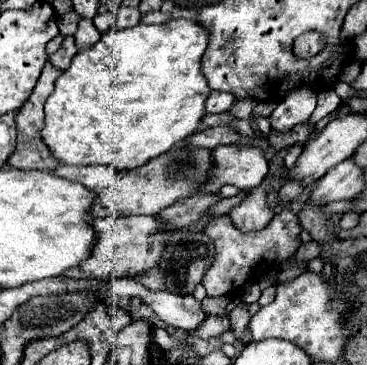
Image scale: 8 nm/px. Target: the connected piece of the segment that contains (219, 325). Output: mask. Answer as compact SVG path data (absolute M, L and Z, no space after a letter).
M209 316L209 318L205 320L203 328L199 328L199 332L193 332L193 334L207 340L207 338L211 338L211 336L217 336L217 334L229 330L229 328L231 328L229 316Z

